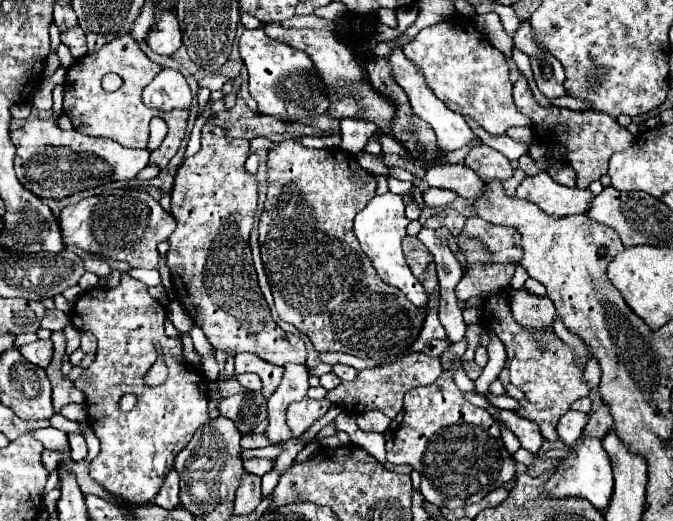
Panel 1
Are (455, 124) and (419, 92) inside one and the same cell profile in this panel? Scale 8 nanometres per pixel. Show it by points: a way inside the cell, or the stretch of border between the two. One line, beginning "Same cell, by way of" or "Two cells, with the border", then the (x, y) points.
Same cell, by way of (436, 112)

